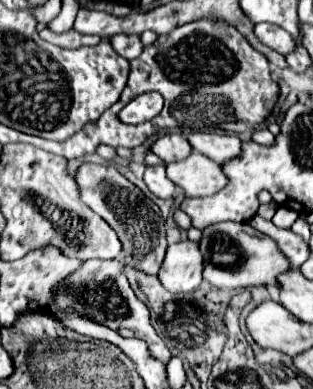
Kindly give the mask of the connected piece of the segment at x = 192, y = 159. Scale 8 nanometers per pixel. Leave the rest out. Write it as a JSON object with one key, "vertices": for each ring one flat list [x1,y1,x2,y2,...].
{"vertices":[[192,150,192,154,184,160,166,164,166,174,184,190,186,196,212,196,228,182,220,164,196,150]]}

